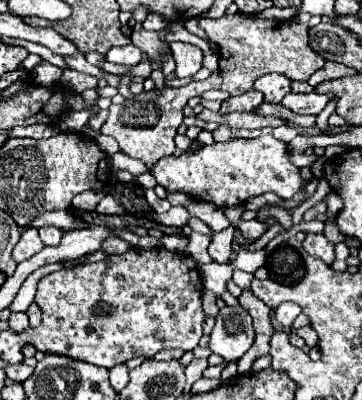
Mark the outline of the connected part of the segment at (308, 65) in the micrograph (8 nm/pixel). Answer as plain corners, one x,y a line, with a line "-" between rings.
222,16
218,20
200,18
200,28
218,46
218,64
222,74
222,88
230,96
240,96
248,92
254,82
264,74
284,74
290,80
308,80
316,70
320,70
326,60
318,56
308,44
308,24
298,20
276,20
276,18
256,18
256,16

